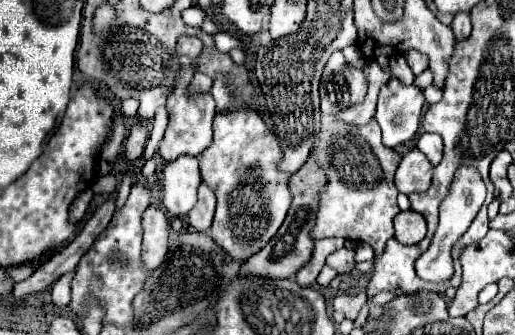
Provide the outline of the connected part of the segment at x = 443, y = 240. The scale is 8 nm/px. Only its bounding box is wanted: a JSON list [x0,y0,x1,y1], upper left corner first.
[415,166,486,282]

